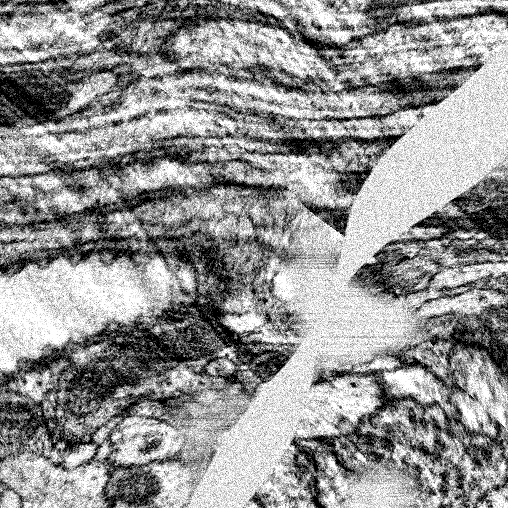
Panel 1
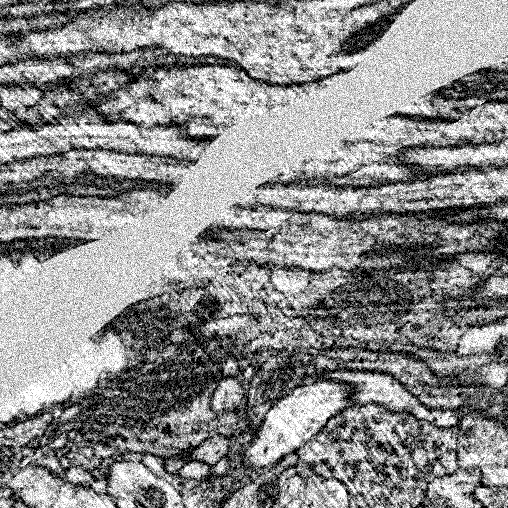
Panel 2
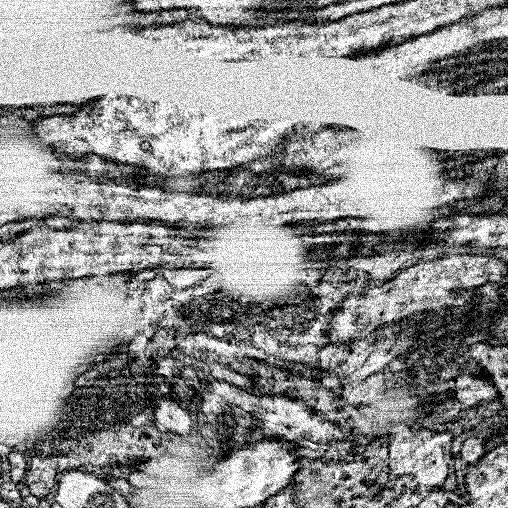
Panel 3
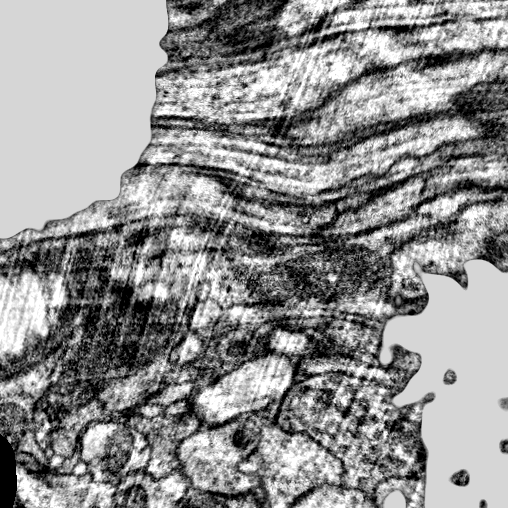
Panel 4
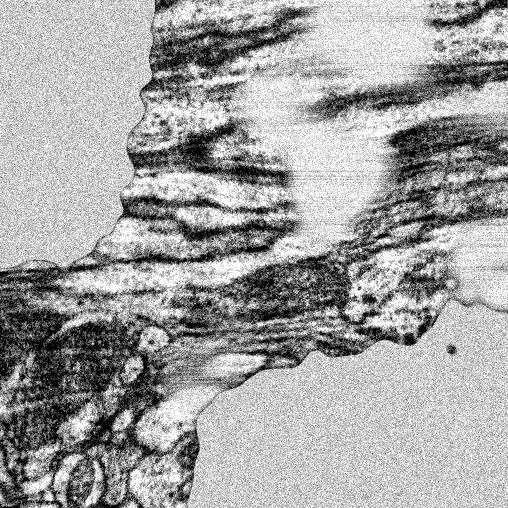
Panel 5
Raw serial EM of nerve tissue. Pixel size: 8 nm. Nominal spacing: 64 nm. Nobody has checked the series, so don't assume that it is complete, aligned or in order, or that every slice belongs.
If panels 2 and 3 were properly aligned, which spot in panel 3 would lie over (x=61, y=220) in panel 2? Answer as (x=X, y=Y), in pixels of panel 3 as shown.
(x=47, y=257)

